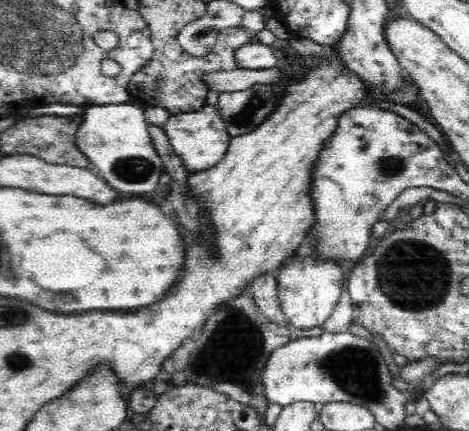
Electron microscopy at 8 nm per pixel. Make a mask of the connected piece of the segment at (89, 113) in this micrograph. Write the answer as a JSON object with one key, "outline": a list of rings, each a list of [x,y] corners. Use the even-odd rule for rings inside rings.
{"outline":[[[131,104],[90,105],[81,115],[75,144],[87,157],[92,170],[111,188],[121,192],[153,192],[164,173],[164,164],[154,147],[144,109]]]}

